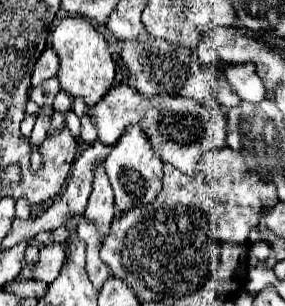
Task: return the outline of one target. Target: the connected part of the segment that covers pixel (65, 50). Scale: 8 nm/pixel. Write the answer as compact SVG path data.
M62 18L52 32L52 48L58 52L60 58L58 80L62 90L72 96L82 96L88 106L100 102L102 96L110 90L116 70L104 36L90 22L86 22L86 18Z

